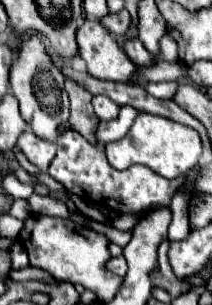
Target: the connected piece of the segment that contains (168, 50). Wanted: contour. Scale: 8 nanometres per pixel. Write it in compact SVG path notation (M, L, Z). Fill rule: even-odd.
M164 35L160 39L160 57L156 57L156 59L164 59L170 63L178 61L178 43L172 35Z

